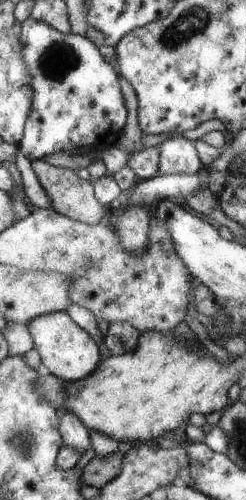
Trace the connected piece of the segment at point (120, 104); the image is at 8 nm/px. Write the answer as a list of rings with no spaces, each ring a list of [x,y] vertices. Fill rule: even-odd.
[[[34,19],[21,22],[20,44],[32,88],[30,114],[18,144],[20,152],[33,163],[60,150],[92,148],[101,152],[117,145],[128,110],[116,69],[102,58],[99,47],[88,37],[62,34]]]

